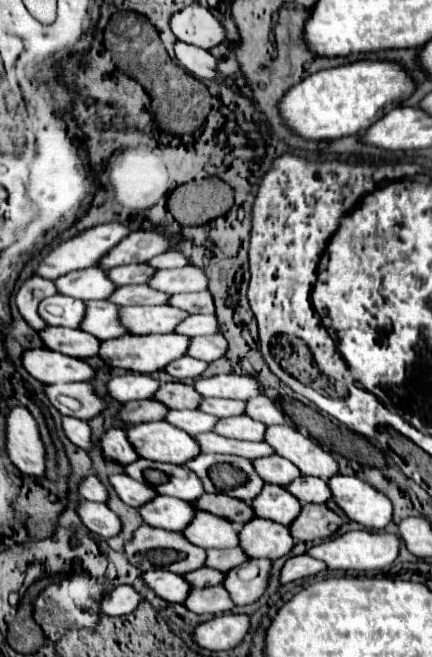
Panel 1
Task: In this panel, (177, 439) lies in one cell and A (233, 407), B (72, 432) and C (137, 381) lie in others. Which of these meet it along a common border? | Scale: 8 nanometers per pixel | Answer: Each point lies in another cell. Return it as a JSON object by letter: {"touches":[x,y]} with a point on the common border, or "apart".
{"A":"apart","B":"apart","C":"apart"}

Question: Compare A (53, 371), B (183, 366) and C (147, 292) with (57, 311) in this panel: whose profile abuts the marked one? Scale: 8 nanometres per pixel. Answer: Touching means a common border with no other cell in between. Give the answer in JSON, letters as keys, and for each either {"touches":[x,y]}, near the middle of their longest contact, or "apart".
{"A":"apart","B":"apart","C":"apart"}

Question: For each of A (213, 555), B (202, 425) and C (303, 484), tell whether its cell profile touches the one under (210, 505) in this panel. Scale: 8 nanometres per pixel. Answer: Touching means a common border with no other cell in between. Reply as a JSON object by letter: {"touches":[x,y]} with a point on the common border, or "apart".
{"A":"apart","B":"apart","C":"apart"}

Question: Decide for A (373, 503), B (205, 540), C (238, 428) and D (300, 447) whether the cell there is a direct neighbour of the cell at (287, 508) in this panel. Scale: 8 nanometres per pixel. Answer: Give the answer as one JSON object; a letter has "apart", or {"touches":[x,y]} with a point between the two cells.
{"A":"apart","B":"apart","C":"apart","D":"apart"}

